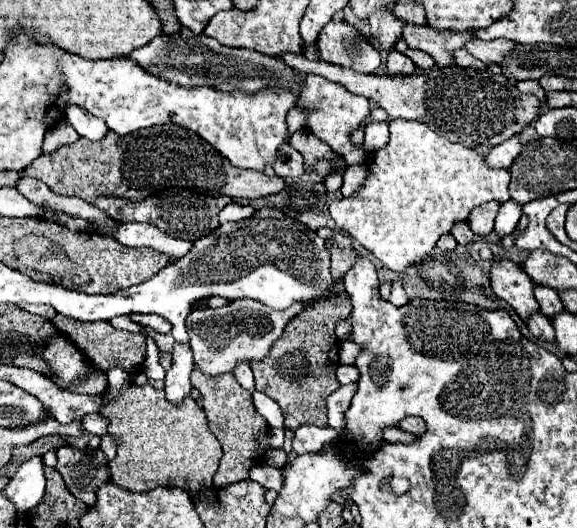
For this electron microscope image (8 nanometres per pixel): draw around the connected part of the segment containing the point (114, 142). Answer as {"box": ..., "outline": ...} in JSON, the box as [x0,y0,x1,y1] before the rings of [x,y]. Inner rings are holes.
{"box":[22,124,284,204],"outline":[[[176,124],[138,130],[128,136],[108,132],[96,142],[80,138],[72,146],[60,146],[50,154],[38,156],[22,174],[46,182],[56,194],[76,196],[90,204],[94,204],[98,196],[118,196],[140,202],[158,188],[170,186],[186,186],[206,196],[226,194],[230,198],[248,200],[276,194],[284,188],[284,180],[278,176],[268,178],[262,172],[234,168],[206,140]]]}

